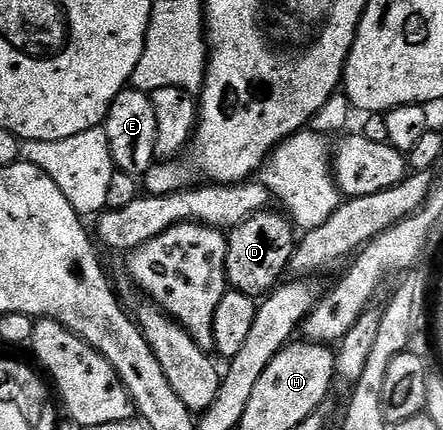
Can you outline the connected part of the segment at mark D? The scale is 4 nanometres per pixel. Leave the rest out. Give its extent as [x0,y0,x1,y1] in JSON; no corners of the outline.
[225,210,295,297]

